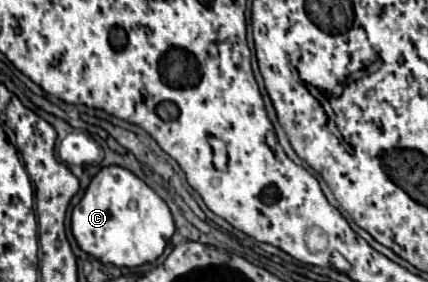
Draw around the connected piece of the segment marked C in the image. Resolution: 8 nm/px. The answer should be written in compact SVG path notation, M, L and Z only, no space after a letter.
M122 166L102 168L72 212L72 234L78 246L100 262L114 266L142 266L154 262L174 234L174 220L166 202Z

